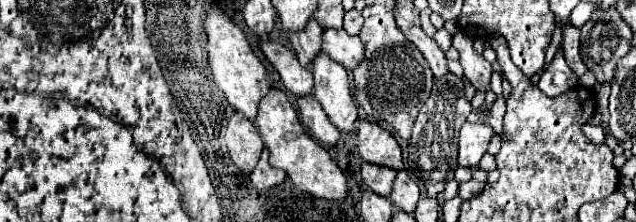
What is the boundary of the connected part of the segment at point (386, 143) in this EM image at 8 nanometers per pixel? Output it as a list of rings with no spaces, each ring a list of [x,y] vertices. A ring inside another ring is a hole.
[[[360,121],[358,125],[358,151],[364,161],[386,165],[392,169],[402,169],[402,153],[398,141],[390,131],[376,123]]]

